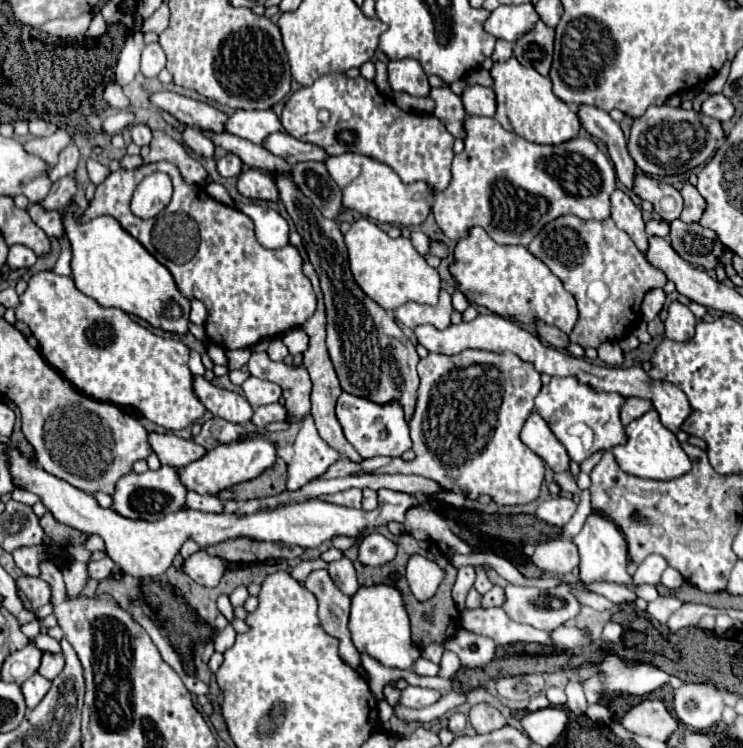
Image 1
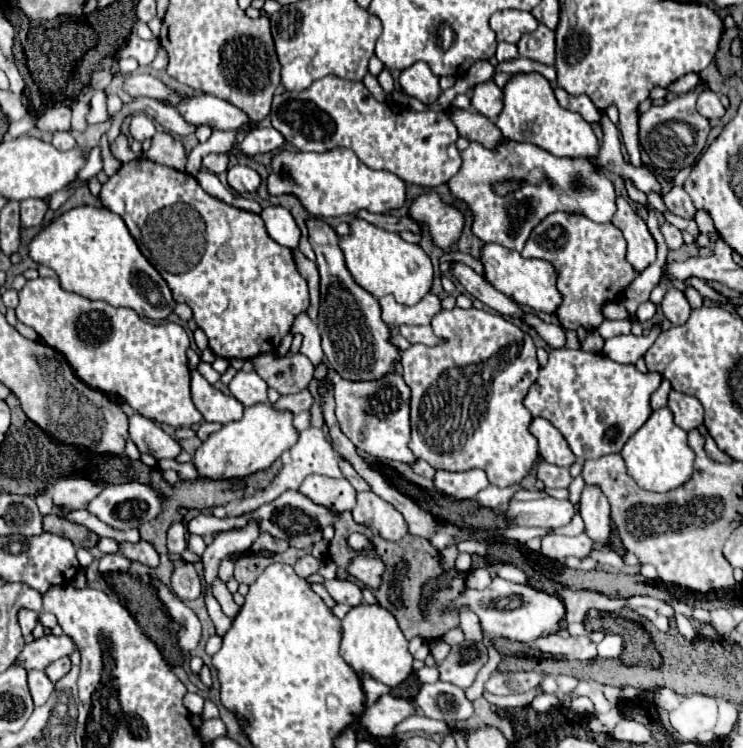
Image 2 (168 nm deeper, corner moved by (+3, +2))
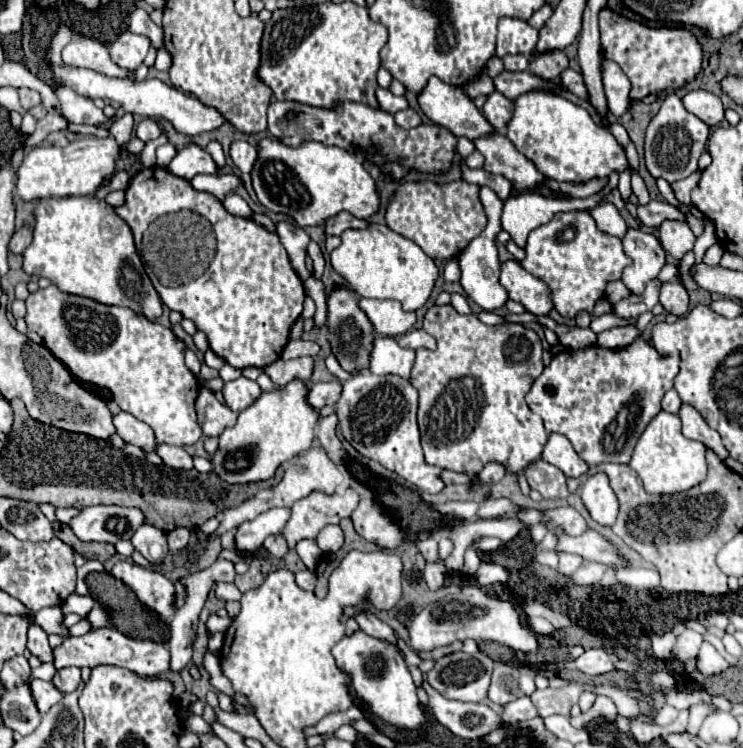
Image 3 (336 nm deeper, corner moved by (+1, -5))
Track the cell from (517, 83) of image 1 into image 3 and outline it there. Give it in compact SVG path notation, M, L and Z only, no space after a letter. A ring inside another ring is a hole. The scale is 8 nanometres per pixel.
M531 91L525 95L519 95L515 99L515 111L507 125L507 139L527 157L537 163L537 169L555 181L589 181L593 177L607 177L611 171L623 171L627 167L625 151L615 141L615 137L601 125L595 125L591 115L583 109L573 105L561 95L543 93L543 91Z

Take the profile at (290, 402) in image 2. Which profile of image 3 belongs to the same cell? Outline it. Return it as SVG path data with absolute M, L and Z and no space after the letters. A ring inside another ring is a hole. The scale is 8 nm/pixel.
M337 379L329 381L329 383L317 383L317 385L311 385L309 387L309 395L307 395L307 403L313 407L313 409L321 409L325 405L335 405L337 399L341 395L341 385Z

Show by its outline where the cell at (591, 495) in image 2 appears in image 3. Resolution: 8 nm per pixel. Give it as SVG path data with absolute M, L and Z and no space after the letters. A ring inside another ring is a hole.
M597 473L593 477L589 477L583 485L581 485L581 499L583 505L587 507L589 515L593 517L593 521L597 521L599 525L607 525L611 527L617 519L617 497L613 493L613 489L609 487L607 475Z

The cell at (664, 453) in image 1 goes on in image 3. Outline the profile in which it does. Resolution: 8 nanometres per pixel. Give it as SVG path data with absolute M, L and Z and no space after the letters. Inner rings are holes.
M661 411L639 437L631 463L631 469L641 477L645 491L655 495L673 495L699 485L707 477L705 445L701 441L691 441L681 433L681 421L677 415Z

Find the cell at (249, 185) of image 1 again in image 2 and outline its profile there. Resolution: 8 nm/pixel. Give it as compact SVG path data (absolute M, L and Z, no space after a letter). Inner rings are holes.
M237 164L237 166L231 166L227 170L227 182L235 192L247 194L247 192L257 192L257 188L261 184L261 178L253 168Z

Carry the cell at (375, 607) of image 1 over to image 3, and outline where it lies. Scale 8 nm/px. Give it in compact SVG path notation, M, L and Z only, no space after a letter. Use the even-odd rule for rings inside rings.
M355 631L347 637L343 637L333 647L333 657L339 665L339 669L347 671L351 675L353 687L357 695L369 705L371 713L381 717L383 721L401 727L401 729L417 729L423 723L423 711L419 707L417 699L417 687L413 683L413 677L403 661L403 655L399 653L397 645L385 643L381 639L373 639L371 635L365 635L363 631Z

